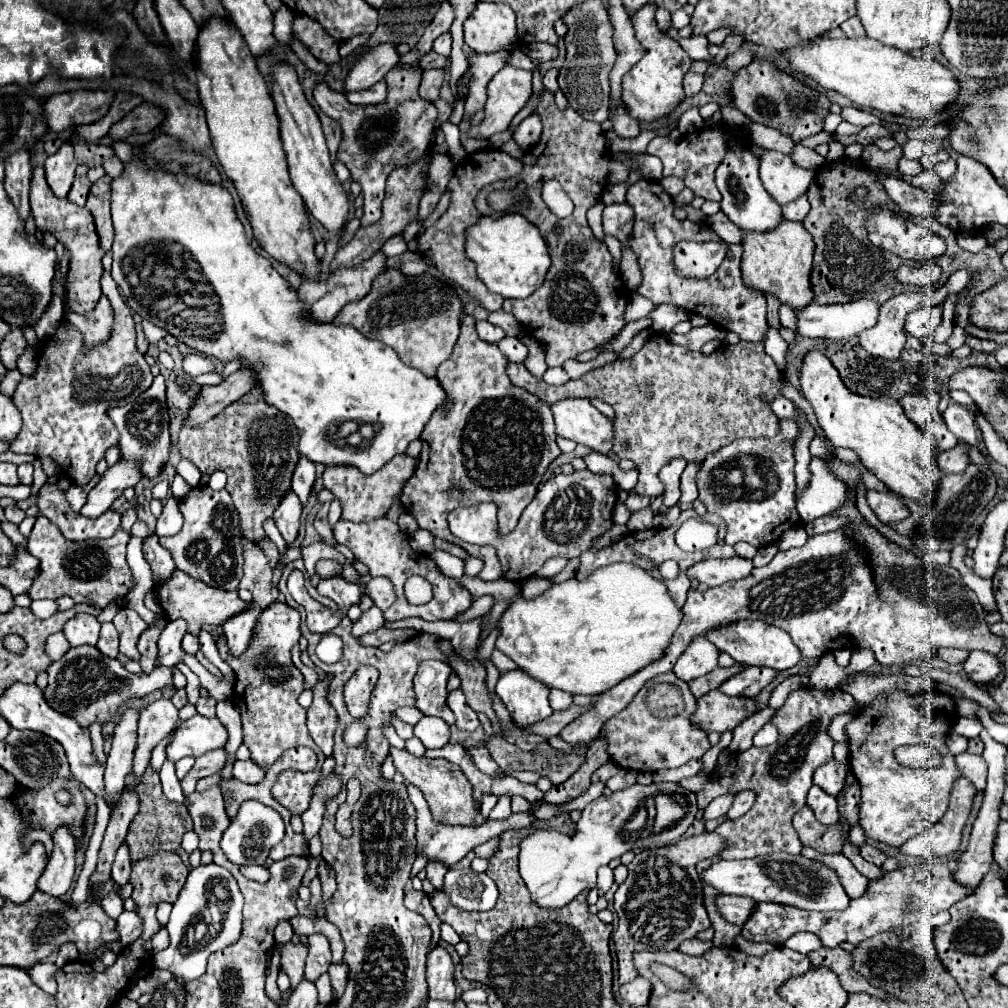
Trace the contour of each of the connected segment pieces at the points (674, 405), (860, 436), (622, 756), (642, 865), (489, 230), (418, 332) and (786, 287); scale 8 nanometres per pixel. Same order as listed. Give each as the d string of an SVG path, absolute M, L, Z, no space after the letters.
M660 334L650 336L648 344L644 344L644 348L636 356L630 356L628 360L614 360L610 364L594 368L586 376L570 380L564 386L550 386L544 380L534 378L524 364L508 362L506 374L512 384L528 390L550 406L564 398L600 398L608 402L616 412L616 440L612 450L618 458L632 460L640 472L638 484L628 490L628 494L654 498L662 494L658 472L674 458L682 458L686 462L702 462L710 452L716 452L718 448L738 438L772 440L780 432L780 418L772 412L770 404L776 396L782 394L782 386L788 382L778 370L776 362L764 352L764 344L760 342L738 342L734 346L722 344L706 356L682 346L672 346L666 336Z
M818 350L802 358L798 376L802 394L812 404L820 428L834 446L854 450L860 462L896 494L908 496L922 506L932 504L932 488L942 476L936 460L932 460L936 442L914 428L894 398L870 398L848 390L834 364Z
M664 672L650 678L634 700L616 716L612 716L602 732L608 738L610 758L622 766L636 772L656 772L662 768L676 768L692 758L702 758L710 748L708 732L692 724L692 716L698 708L696 696L690 692L688 684L674 676L674 672Z
M704 832L700 836L682 838L676 844L662 846L662 848L650 848L636 854L636 858L628 864L628 878L618 886L614 894L614 912L618 914L618 928L612 934L614 946L616 946L616 958L618 958L618 980L620 984L630 982L636 978L636 970L632 966L632 952L636 950L676 950L680 942L694 938L698 932L710 928L710 918L704 908L704 894L702 894L702 882L696 878L696 864L704 858L716 858L716 852L724 844L720 836L714 832Z
M506 212L500 218L492 216L480 216L476 224L466 228L466 246L464 254L468 260L476 264L476 276L482 280L488 288L488 292L500 294L502 298L528 298L544 280L544 272L548 272L550 256L548 256L548 246L538 230L536 224L530 224L522 214L518 212Z
M386 270L374 280L372 290L362 300L346 304L332 324L354 326L368 338L394 348L404 364L426 376L434 376L436 368L452 354L462 314L462 302L450 284L444 284L430 274L408 278L398 270Z
M782 220L774 230L768 232L746 232L742 230L742 276L748 286L762 294L772 292L780 302L790 304L794 310L812 302L808 288L808 272L812 270L814 242L802 222Z

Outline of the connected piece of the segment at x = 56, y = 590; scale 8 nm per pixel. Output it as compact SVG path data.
M38 516L27 539L28 551L40 560L38 578L32 582L28 596L30 598L52 598L56 600L62 594L74 598L74 602L92 604L104 608L116 596L126 596L132 586L134 578L130 568L126 566L126 544L130 540L128 532L116 532L116 536L108 540L98 540L98 554L90 542L70 542L66 540L56 524L48 518Z

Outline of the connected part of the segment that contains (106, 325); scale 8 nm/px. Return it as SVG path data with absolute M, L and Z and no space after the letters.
M102 296L96 304L96 308L88 314L68 314L66 316L84 336L84 350L90 350L94 346L106 344L112 334L112 324L114 324L114 310L112 304L106 296Z

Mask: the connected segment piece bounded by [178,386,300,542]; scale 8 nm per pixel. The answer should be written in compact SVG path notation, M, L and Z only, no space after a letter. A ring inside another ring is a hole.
M254 386L252 392L226 406L208 422L182 426L178 446L182 458L194 462L202 474L212 474L214 470L224 470L228 474L226 490L240 514L242 532L248 540L260 542L266 536L262 522L272 516L276 500L290 488L290 478L298 460L298 440L300 432L292 418L276 406L266 404L264 392Z

